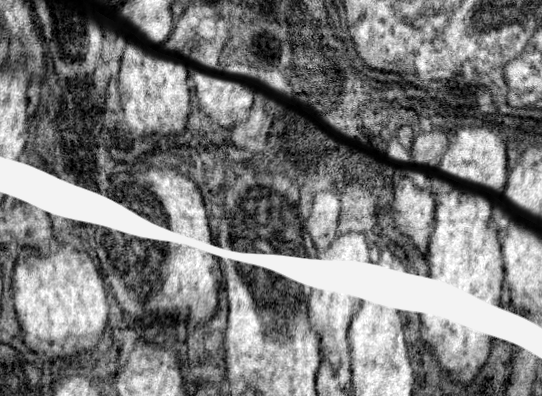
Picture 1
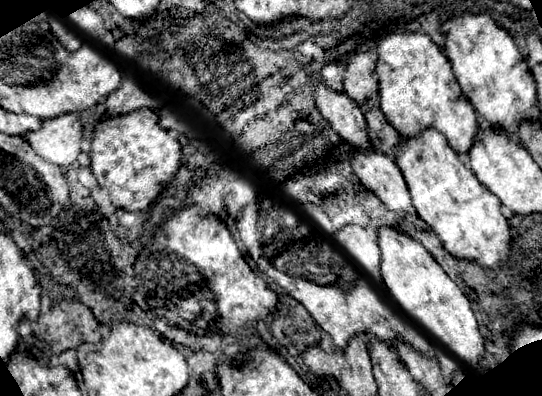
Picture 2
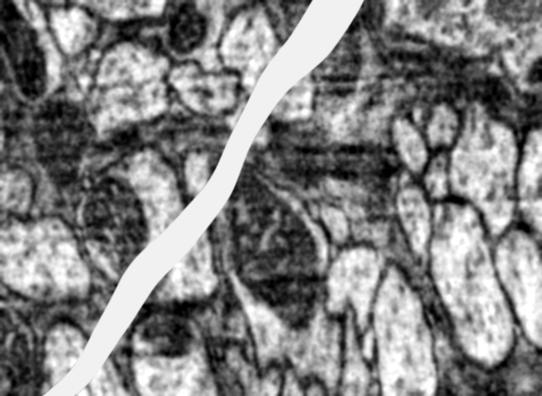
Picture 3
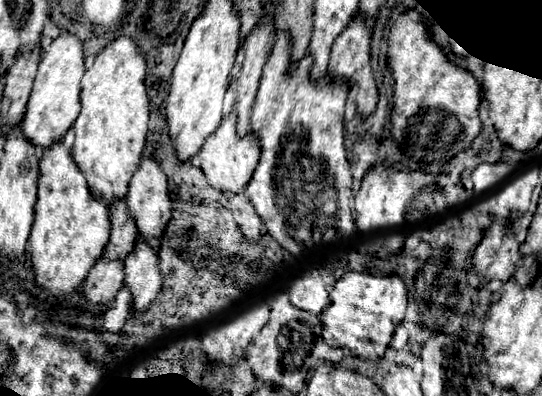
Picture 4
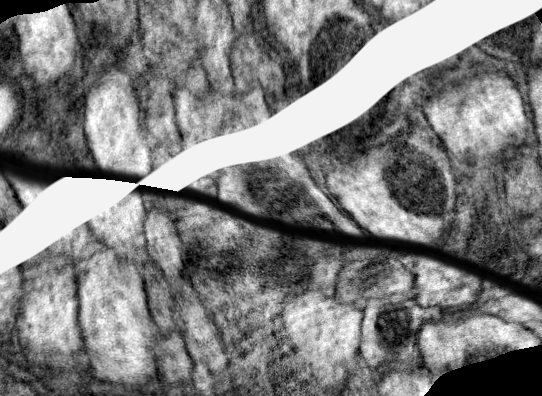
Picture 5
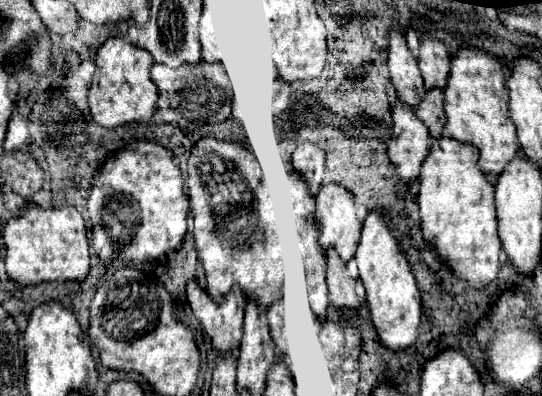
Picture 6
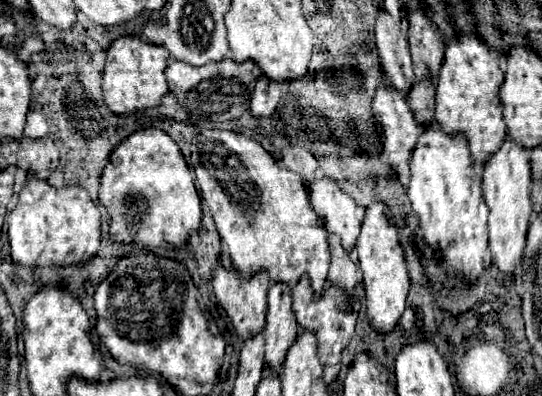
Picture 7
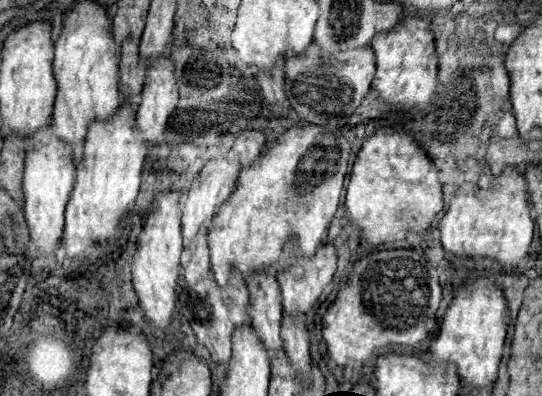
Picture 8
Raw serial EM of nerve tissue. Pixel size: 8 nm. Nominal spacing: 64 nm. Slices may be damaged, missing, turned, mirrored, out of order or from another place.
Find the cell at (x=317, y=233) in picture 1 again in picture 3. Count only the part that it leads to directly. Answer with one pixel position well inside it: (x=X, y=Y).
(x=333, y=217)

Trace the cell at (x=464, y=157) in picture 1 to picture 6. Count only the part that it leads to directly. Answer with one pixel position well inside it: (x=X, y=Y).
(x=476, y=103)

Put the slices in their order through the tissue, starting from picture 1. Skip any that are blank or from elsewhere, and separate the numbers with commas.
1, 2, 3, 4, 5, 6, 7, 8

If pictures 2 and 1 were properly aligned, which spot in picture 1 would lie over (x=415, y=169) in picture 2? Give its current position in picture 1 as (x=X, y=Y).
(x=449, y=203)

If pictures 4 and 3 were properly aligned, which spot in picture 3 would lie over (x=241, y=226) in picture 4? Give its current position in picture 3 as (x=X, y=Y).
(x=329, y=195)

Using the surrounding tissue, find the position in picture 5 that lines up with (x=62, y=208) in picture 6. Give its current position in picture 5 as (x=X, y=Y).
(x=480, y=171)

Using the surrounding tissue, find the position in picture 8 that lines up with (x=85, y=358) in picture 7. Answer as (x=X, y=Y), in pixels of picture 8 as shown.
(x=442, y=354)

